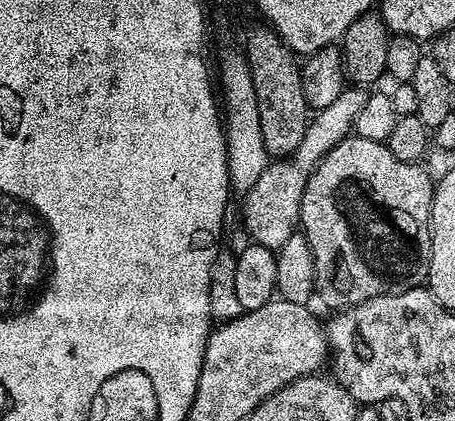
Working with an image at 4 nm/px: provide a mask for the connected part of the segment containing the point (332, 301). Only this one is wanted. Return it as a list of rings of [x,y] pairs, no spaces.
[[[354,135],[337,143],[321,159],[321,163],[313,171],[309,183],[305,187],[305,195],[301,195],[301,211],[299,223],[301,232],[313,251],[313,263],[315,264],[315,287],[318,296],[323,296],[325,304],[331,311],[342,311],[353,305],[360,305],[374,297],[380,297],[386,293],[394,293],[412,287],[419,287],[427,280],[427,264],[431,254],[431,208],[433,207],[433,195],[435,194],[435,181],[433,177],[423,170],[419,163],[405,163],[389,151],[389,147],[382,141],[373,139],[361,139]]]

